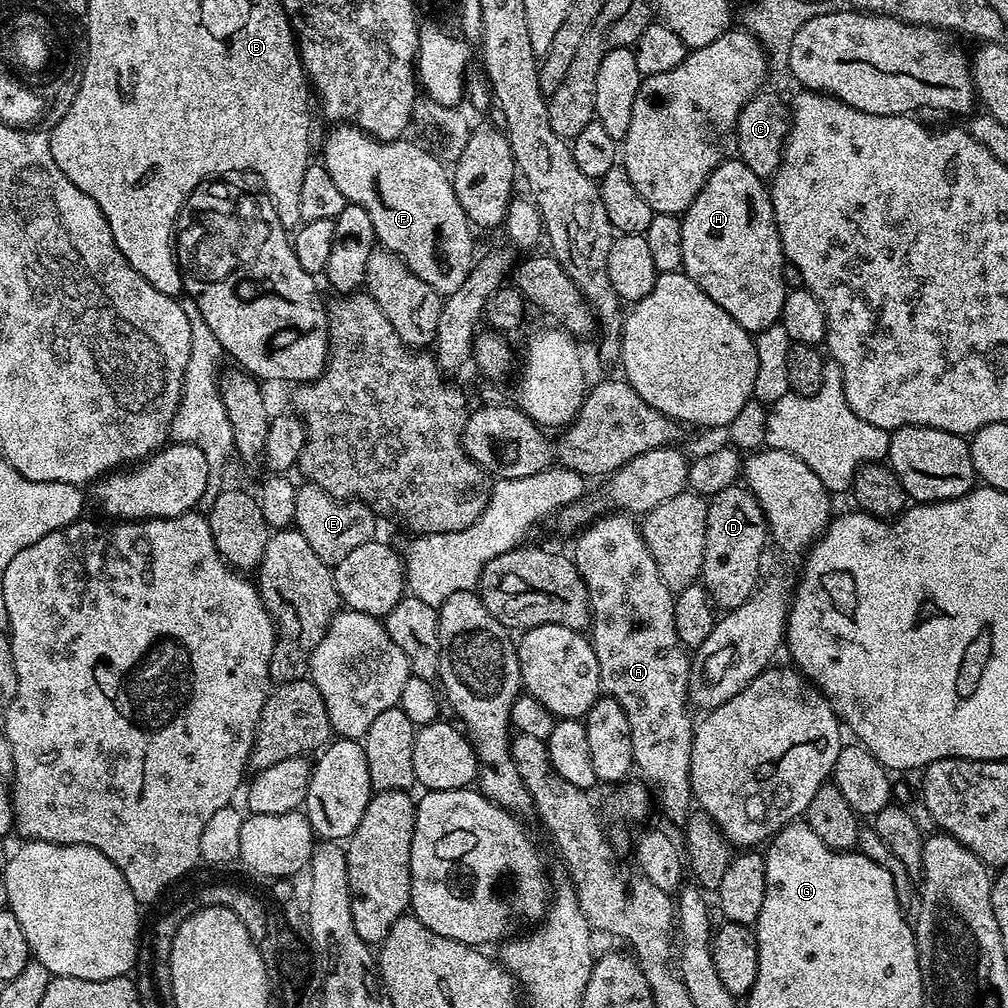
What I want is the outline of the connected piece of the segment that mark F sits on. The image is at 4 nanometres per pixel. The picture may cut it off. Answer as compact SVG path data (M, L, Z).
M337 123L329 128L332 129L324 140L324 169L330 178L334 178L347 203L362 206L362 210L370 214L379 247L401 256L406 266L410 266L410 270L414 270L414 274L418 274L418 278L422 278L422 282L440 293L441 297L454 294L454 290L466 282L474 263L474 255L472 236L468 233L468 216L456 200L449 169L442 163L441 157L437 153L436 157L434 153L427 152L422 145L415 144L409 138L373 140L353 124Z

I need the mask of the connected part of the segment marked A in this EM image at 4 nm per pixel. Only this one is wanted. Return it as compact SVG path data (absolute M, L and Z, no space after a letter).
M612 510L609 516L603 514L597 515L587 527L583 529L575 537L576 545L570 549L572 560L576 564L578 574L582 578L582 582L586 582L586 590L588 591L588 601L590 602L590 610L592 611L592 623L590 625L590 639L592 649L598 658L598 674L600 675L600 686L605 696L613 696L618 702L618 706L622 706L622 710L626 710L626 718L630 722L630 742L634 746L634 754L632 755L632 763L635 771L640 774L643 783L660 799L660 808L672 820L683 822L687 820L690 809L693 807L692 783L690 782L690 750L692 749L692 730L694 720L688 717L688 708L690 709L690 699L688 696L688 675L692 669L690 663L689 649L685 648L684 643L678 638L678 632L674 630L674 594L666 586L666 582L662 582L662 574L658 574L658 566L654 562L654 556L650 554L650 550L646 546L643 536L640 534L640 524L637 517L625 511Z

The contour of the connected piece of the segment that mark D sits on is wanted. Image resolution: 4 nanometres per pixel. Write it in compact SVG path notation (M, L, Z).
M734 482L726 486L726 490L718 490L718 494L708 500L706 550L700 580L712 600L713 609L726 613L752 597L762 579L760 555L769 544L768 520L758 498L754 498L747 486Z

